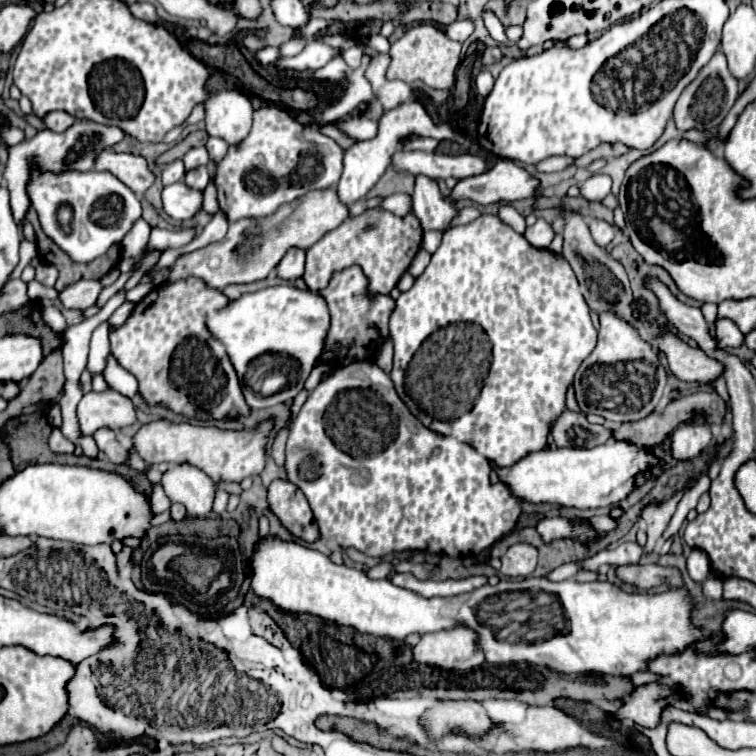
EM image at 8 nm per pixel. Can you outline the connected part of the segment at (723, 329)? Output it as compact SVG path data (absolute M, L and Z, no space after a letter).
M718 319L716 321L716 339L722 349L740 347L744 343L744 333L738 331L738 325L730 323L730 319Z

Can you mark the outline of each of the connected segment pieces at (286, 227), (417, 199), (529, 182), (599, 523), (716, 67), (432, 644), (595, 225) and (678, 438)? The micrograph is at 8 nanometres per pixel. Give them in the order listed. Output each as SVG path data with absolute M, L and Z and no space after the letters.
M330 187L326 191L310 191L310 195L304 195L302 199L296 199L288 207L276 211L276 215L270 215L260 221L240 219L236 223L230 223L226 239L212 243L204 249L198 249L194 253L182 255L174 263L166 283L188 275L204 279L214 289L226 289L228 285L236 283L260 281L278 265L278 261L286 255L288 249L310 249L324 233L340 227L348 217L350 209L338 199L336 189Z
M416 175L412 203L412 211L420 219L424 231L446 231L450 219L456 215L456 207L444 199L438 183L434 179L426 179L426 175Z
M498 159L498 163L490 171L458 181L450 197L456 201L470 199L480 205L490 205L530 197L536 189L538 179L534 175L518 167L514 161Z
M592 517L588 521L596 527L596 531L604 531L604 533L614 531L618 527L618 521L614 521L612 517Z
M722 49L716 51L716 55L710 59L710 63L706 67L702 67L702 71L698 73L698 77L694 79L694 83L690 83L676 107L674 107L674 121L678 131L686 131L686 129L702 129L702 131L712 131L716 129L722 119L726 117L726 113L732 109L734 101L738 97L738 79L734 79L734 75L730 75L730 69L726 67L726 55L722 55Z
M462 623L446 631L422 635L420 643L414 647L414 659L418 663L456 671L470 671L485 662L478 633L470 631L470 627L462 627Z
M590 219L588 223L590 227L590 233L592 233L592 239L600 245L600 247L606 247L612 239L614 239L614 227L608 225L606 221L600 221L600 219Z
M682 423L672 433L672 455L676 459L690 459L698 455L712 441L708 423Z

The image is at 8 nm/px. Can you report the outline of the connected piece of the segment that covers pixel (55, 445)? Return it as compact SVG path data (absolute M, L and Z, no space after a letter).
M54 429L54 431L52 431L52 435L50 435L50 449L52 449L54 453L74 453L72 441L66 439L60 429Z

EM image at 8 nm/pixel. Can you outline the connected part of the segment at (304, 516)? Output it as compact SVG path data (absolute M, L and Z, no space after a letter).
M288 479L272 481L268 487L268 503L270 511L296 537L302 537L306 541L318 539L318 527L314 523L310 505L304 493L298 487L294 487L294 483L290 483Z

